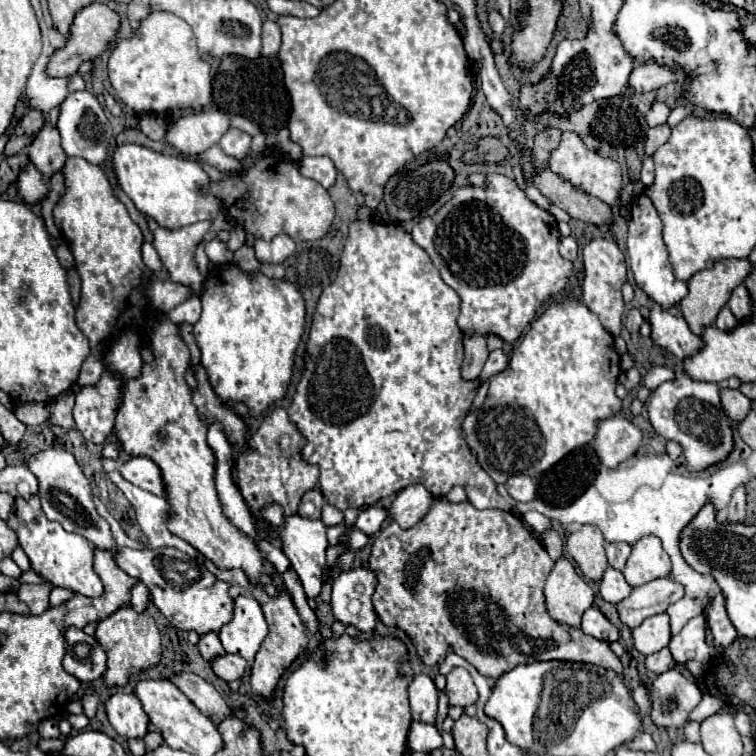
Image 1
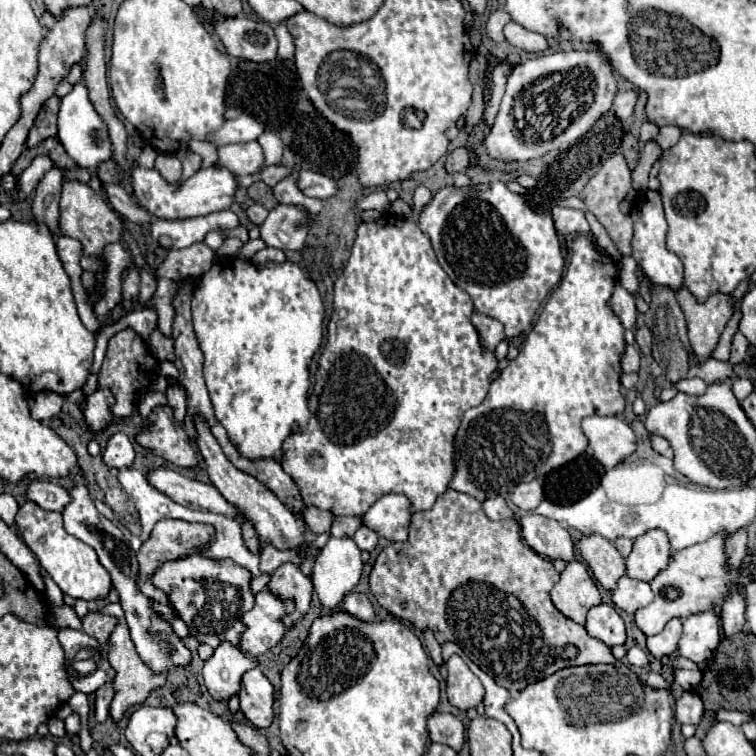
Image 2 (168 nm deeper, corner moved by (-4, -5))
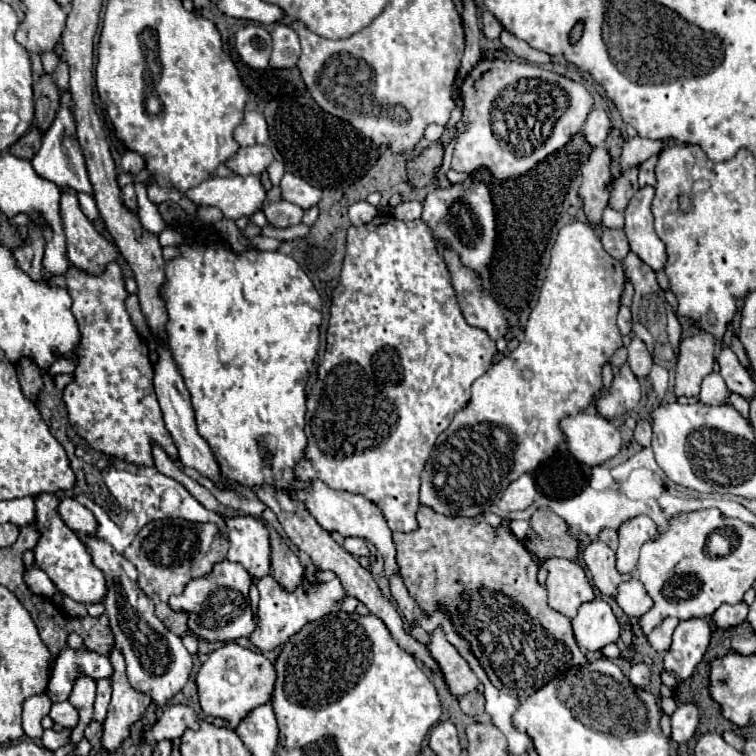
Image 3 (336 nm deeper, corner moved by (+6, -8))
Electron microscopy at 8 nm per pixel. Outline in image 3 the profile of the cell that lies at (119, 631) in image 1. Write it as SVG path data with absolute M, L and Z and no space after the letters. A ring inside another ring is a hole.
M112 648L108 658L112 662L114 672L110 676L112 700L108 706L106 720L104 720L102 746L106 750L116 750L120 746L120 742L128 736L130 724L136 722L144 714L144 708L146 708L146 704L152 702L152 698L130 686L124 656L118 648Z

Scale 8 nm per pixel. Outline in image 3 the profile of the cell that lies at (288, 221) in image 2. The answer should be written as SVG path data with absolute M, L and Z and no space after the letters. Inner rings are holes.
M280 200L276 204L266 204L264 206L264 214L266 214L270 226L274 226L274 228L288 228L292 224L300 224L302 222L304 210L298 208L292 202Z

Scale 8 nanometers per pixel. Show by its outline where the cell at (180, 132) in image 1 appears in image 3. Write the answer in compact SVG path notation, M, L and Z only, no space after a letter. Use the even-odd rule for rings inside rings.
M244 112L244 120L240 126L234 130L234 140L240 146L254 146L254 144L264 144L268 140L268 128L266 120L258 112Z

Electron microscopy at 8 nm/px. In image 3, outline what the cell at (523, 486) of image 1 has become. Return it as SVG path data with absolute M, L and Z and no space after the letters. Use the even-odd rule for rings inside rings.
M524 474L524 476L520 476L518 480L514 480L514 482L506 488L506 492L502 494L502 498L500 498L500 502L498 502L498 508L504 510L504 512L526 510L528 506L532 506L534 494L536 494L536 488L534 488L532 476Z

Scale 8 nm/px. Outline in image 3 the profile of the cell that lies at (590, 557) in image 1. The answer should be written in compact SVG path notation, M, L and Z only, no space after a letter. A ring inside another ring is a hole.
M594 540L590 542L584 550L582 550L582 558L584 564L592 576L594 586L606 594L606 596L616 596L616 586L620 582L626 582L628 578L632 578L630 574L620 574L616 570L616 554L614 550L610 550L604 542Z

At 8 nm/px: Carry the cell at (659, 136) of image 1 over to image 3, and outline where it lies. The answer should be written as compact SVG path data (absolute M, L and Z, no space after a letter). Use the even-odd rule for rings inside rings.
M638 166L624 170L622 176L614 182L614 190L612 190L608 206L622 212L626 208L630 196L634 196L634 192L638 192Z

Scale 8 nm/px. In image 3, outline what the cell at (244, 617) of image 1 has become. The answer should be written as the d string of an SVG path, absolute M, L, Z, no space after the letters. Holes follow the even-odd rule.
M264 576L262 580L256 582L256 586L260 590L260 602L258 602L258 610L256 610L256 628L248 636L248 640L260 652L270 652L276 646L284 644L304 624L308 624L312 620L320 620L322 616L330 614L332 608L338 602L342 602L342 598L344 598L344 588L338 578L318 584L318 586L310 586L308 590L298 586L294 592L284 592L272 576Z

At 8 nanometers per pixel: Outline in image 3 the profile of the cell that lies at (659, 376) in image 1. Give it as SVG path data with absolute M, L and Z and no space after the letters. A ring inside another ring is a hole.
M712 372L702 380L698 400L702 404L726 404L728 402L728 388L720 374Z

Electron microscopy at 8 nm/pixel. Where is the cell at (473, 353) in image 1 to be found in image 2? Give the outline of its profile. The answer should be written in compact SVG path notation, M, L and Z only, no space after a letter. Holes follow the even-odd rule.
M474 313L472 315L472 323L474 327L478 329L480 333L480 339L482 339L482 345L488 349L488 351L494 351L498 341L506 339L504 335L504 325L500 325L500 321L496 321L494 317L488 317L484 313Z

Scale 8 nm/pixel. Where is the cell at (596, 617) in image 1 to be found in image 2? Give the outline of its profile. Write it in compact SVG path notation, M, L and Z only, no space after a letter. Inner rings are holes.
M600 603L588 611L586 619L586 631L594 639L600 639L608 647L612 645L624 645L626 641L626 627L622 617L616 613L614 607Z

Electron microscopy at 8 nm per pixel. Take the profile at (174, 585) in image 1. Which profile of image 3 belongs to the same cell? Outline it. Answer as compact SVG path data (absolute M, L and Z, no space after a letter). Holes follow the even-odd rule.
M222 560L214 564L210 574L190 580L184 588L184 594L172 596L168 604L172 610L184 612L188 616L188 628L200 640L232 642L242 636L248 636L254 630L254 616L252 616L250 598L248 598L250 582L252 582L252 576L240 564Z

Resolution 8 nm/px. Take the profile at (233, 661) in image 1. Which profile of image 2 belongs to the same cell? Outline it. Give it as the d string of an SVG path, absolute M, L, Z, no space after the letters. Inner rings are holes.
M252 669L242 679L240 709L244 719L256 729L268 729L274 719L274 687L260 669Z

